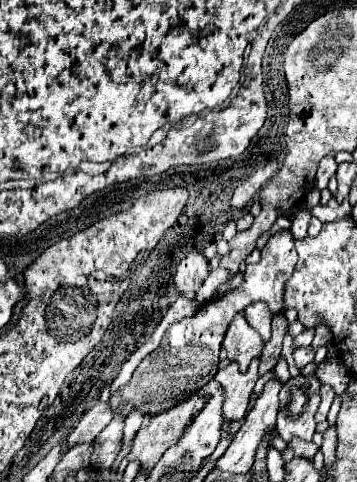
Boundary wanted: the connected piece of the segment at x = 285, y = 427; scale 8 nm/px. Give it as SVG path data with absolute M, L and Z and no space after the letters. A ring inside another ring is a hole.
M293 377L283 385L281 389L281 411L277 415L277 433L289 441L291 437L301 437L305 441L311 441L315 433L315 411L319 407L319 379L305 377L301 379L303 387L299 387L299 393L293 393ZM295 397L301 397L301 403L295 405Z

